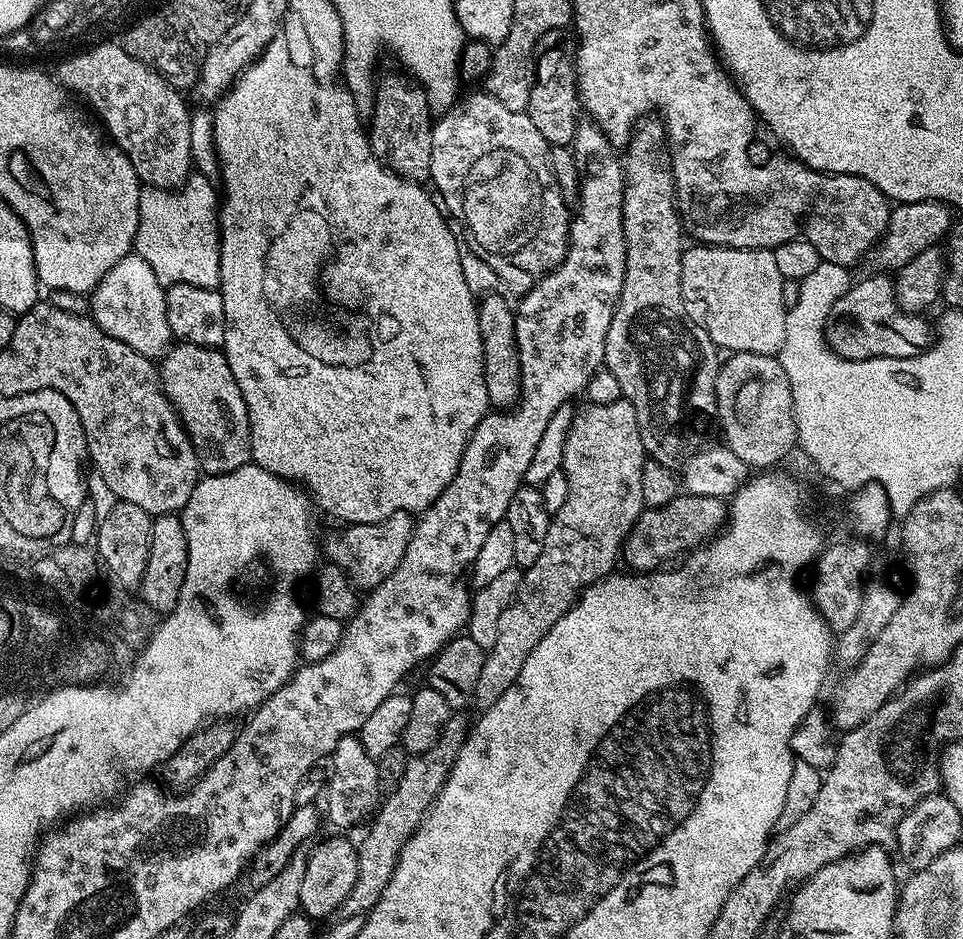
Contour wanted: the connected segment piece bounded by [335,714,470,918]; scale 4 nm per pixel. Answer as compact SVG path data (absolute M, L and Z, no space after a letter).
M454 714L442 726L442 734L438 734L438 742L417 756L409 756L406 770L396 789L383 797L382 803L371 817L368 833L358 840L358 878L354 878L354 887L346 894L346 902L338 906L335 915L339 918L364 916L382 898L382 890L386 890L386 882L394 874L394 866L398 866L398 858L406 846L406 842L416 833L418 826L430 811L432 804L440 796L445 782L454 770L454 762L458 762L458 754L466 742L470 731L470 720L464 714Z

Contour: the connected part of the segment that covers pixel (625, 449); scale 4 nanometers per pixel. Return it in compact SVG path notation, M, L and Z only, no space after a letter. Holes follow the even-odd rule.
M615 398L605 404L588 404L572 417L572 425L566 434L566 450L564 451L564 477L568 480L566 502L562 502L562 510L551 513L552 521L546 530L548 544L542 545L542 554L534 566L530 566L520 578L516 597L506 606L502 619L498 622L498 638L492 648L487 649L482 678L478 678L478 686L474 690L474 704L483 710L494 706L506 690L516 683L518 674L522 674L522 666L526 666L526 658L530 658L530 650L546 638L560 618L570 611L572 605L580 599L580 593L594 582L613 575L617 571L616 560L621 559L624 542L627 540L634 522L640 517L646 505L642 498L642 470L646 459L646 449L642 446L640 423L636 417L634 406L628 400ZM552 568L556 572L564 572L564 576L552 576ZM544 592L560 592L564 596L564 604L552 604L552 600L544 600Z

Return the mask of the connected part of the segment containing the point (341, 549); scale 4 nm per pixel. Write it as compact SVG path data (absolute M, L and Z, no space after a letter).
M395 512L377 524L350 524L341 527L341 532L332 532L328 541L323 541L322 552L331 563L337 564L348 575L348 579L360 590L371 590L390 578L410 546L414 516L410 512Z

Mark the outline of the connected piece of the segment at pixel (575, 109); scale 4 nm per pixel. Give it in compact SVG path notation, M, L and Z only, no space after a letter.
M555 28L549 32L541 31L538 42L532 51L534 75L528 117L534 122L538 134L548 145L571 145L578 117L581 115L580 98L576 95L576 45L573 33L568 28Z

